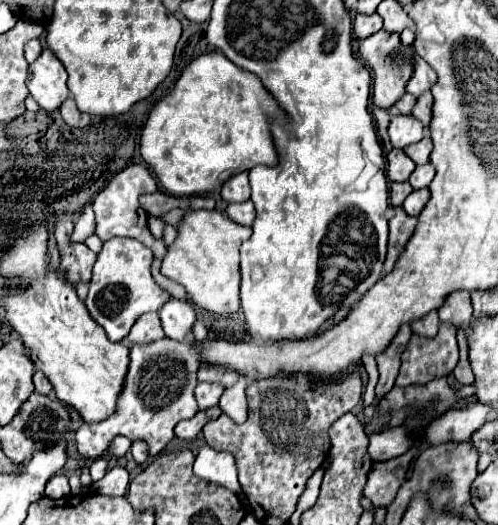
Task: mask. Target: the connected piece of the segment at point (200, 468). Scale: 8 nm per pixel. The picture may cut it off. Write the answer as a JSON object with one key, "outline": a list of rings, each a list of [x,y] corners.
{"outline":[[[203,446],[195,458],[193,470],[199,478],[241,494],[235,458],[231,452],[217,452],[211,446]]]}

